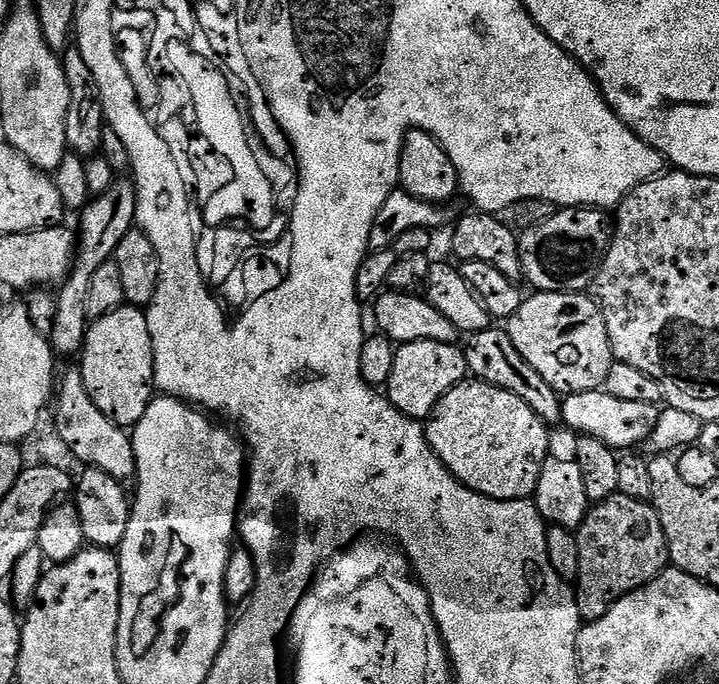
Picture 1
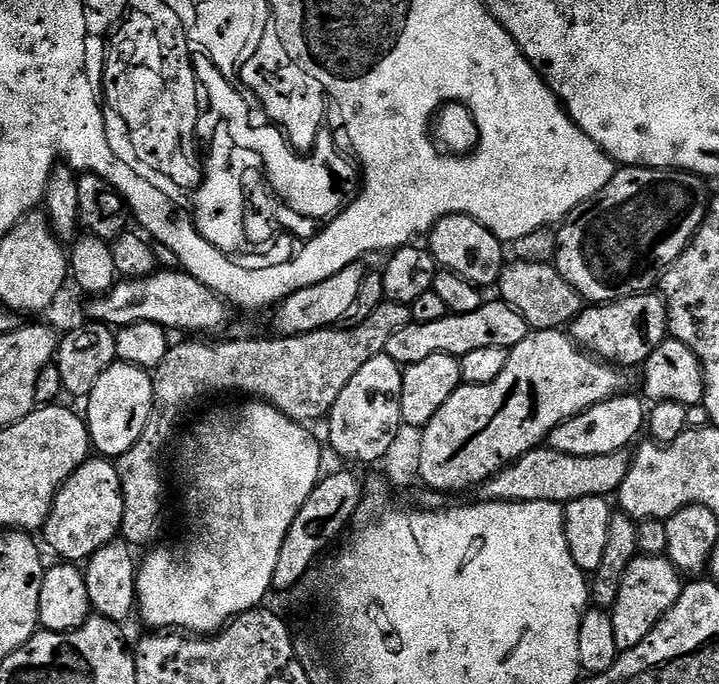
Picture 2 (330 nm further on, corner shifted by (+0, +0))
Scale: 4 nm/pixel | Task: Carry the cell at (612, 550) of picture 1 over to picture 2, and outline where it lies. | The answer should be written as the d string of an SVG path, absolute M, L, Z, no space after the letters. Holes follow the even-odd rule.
M638 554L626 566L626 574L622 574L622 582L618 586L618 598L610 609L614 622L614 642L618 642L621 652L629 652L656 623L664 617L678 602L686 587L682 574L669 562L667 555L646 556Z

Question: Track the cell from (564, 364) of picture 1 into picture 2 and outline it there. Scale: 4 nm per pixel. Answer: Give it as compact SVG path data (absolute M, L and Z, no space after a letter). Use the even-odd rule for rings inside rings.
M656 294L631 296L610 304L592 304L576 315L570 325L570 335L578 347L613 366L640 366L669 335L668 308Z

